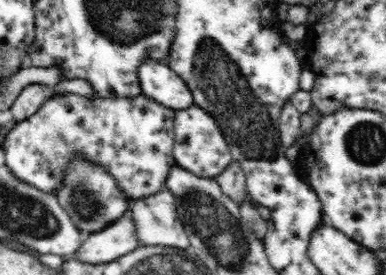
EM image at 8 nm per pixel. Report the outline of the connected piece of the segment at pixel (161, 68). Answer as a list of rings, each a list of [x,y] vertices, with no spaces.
[[[145,60],[138,68],[138,80],[143,95],[164,107],[180,111],[195,104],[190,88],[170,69],[167,61]]]

